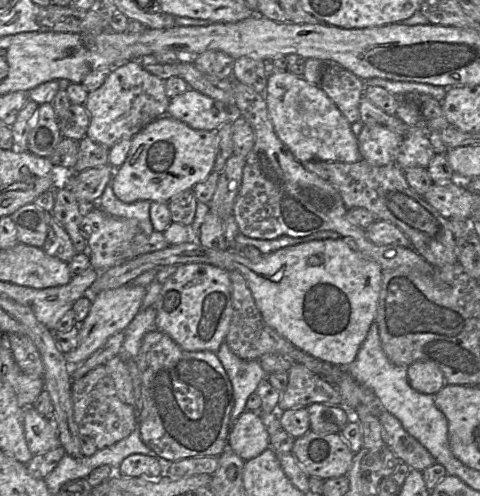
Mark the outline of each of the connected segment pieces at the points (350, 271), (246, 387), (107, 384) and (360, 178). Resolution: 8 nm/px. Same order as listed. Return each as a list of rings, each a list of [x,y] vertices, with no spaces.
[[[341,237],[284,247],[269,254],[262,254],[258,261],[249,260],[238,250],[206,248],[198,241],[190,240],[140,255],[105,271],[98,271],[100,273],[90,286],[87,296],[93,297],[103,290],[124,286],[150,270],[157,270],[158,273],[159,269],[155,268],[189,263],[207,263],[227,271],[241,273],[247,281],[264,321],[301,351],[329,364],[347,367],[357,356],[370,326],[376,321],[378,299],[382,288],[382,268],[376,261],[359,252]]]
[[[224,341],[215,353],[225,369],[233,388],[234,407],[231,413],[231,428],[236,419],[246,410],[248,397],[254,393],[267,373],[259,360],[244,360],[234,354]]]
[[[100,365],[71,384],[74,419],[81,436],[91,437],[99,450],[106,450],[128,437],[135,429],[137,412],[118,396],[105,365]]]
[[[362,159],[354,163],[314,160],[301,164],[309,172],[333,185],[347,209],[365,208],[372,212],[377,220],[397,226],[409,238],[411,247],[433,267],[458,262],[456,242],[450,230],[449,220],[412,190],[404,171],[396,162],[384,166],[373,166]]]

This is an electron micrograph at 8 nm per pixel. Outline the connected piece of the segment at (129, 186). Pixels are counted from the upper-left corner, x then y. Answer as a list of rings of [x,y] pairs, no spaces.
[[[168,115],[157,118],[132,138],[126,161],[115,170],[112,178],[115,195],[125,203],[138,200],[169,202],[176,195],[192,189],[214,171],[217,156],[216,132],[192,129],[184,122]]]

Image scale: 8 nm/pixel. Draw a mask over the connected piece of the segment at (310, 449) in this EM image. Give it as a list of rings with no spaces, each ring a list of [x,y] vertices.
[[[312,430],[294,439],[292,454],[309,476],[322,480],[347,476],[354,456],[340,433],[316,433]]]

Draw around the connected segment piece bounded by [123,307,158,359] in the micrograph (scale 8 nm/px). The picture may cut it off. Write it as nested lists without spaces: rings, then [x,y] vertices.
[[[155,307],[140,309],[139,313],[124,330],[123,350],[129,358],[135,359],[137,357],[143,337],[147,333],[158,330],[156,317]]]

